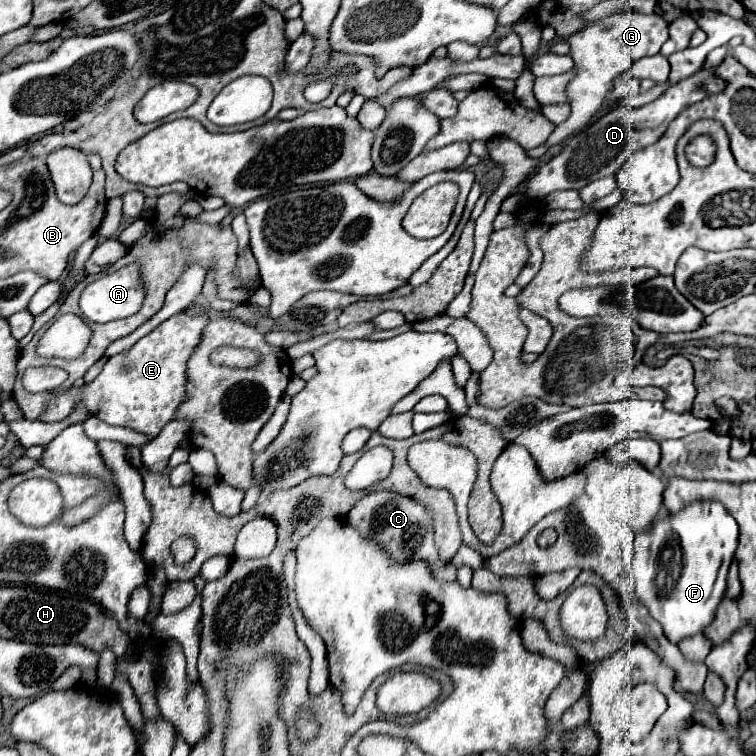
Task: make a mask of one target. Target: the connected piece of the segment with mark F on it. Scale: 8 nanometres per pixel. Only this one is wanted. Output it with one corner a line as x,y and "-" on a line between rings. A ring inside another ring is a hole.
694,502
678,514
662,514
652,530
636,536
636,560
642,564
636,574
636,596
660,622
670,642
700,634
712,622
726,598
726,578
736,546
738,524
720,502

